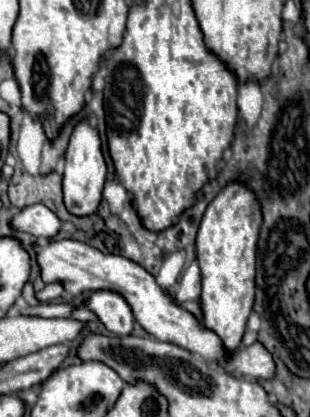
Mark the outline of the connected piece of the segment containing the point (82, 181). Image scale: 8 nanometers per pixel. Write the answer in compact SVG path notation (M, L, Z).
M82 121L74 127L70 145L68 145L68 159L64 165L62 183L66 179L66 191L64 191L64 205L68 207L70 215L76 217L88 217L94 215L102 201L102 189L106 183L106 163L104 155L100 151L100 137L98 131L88 125L88 121Z

